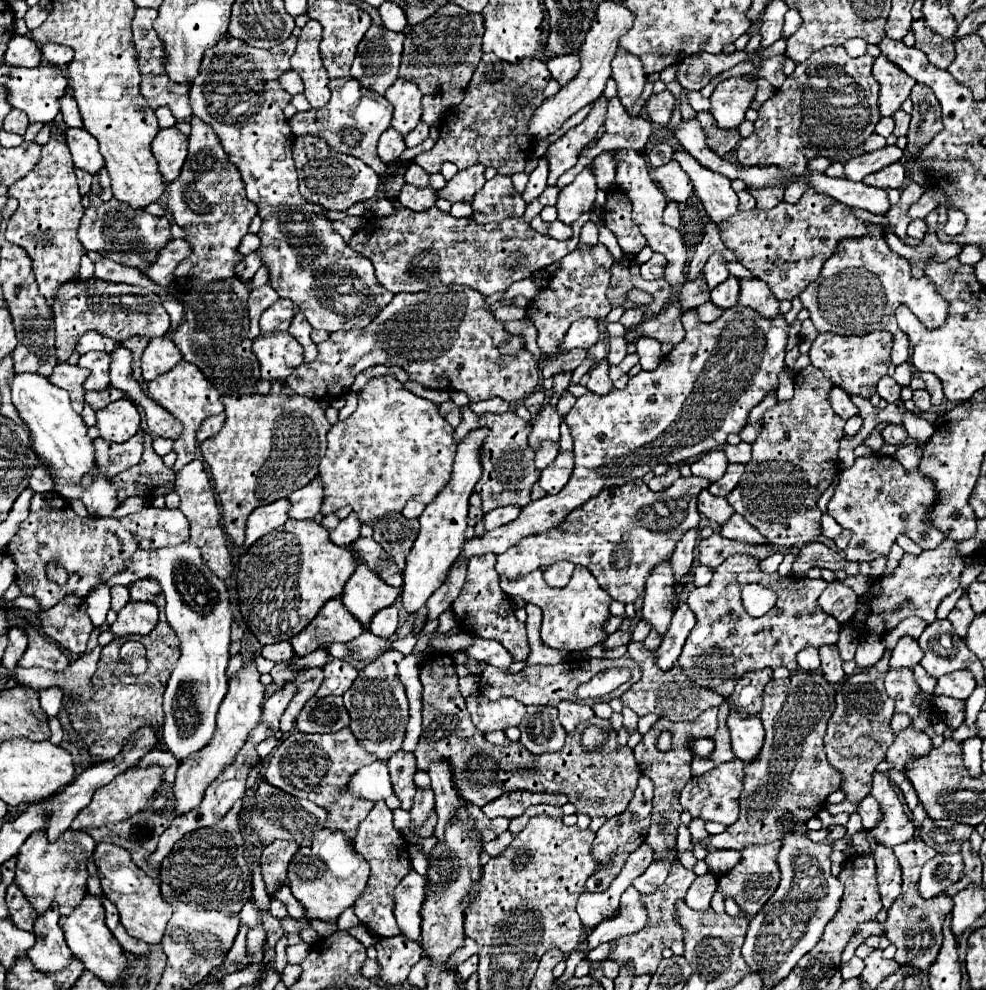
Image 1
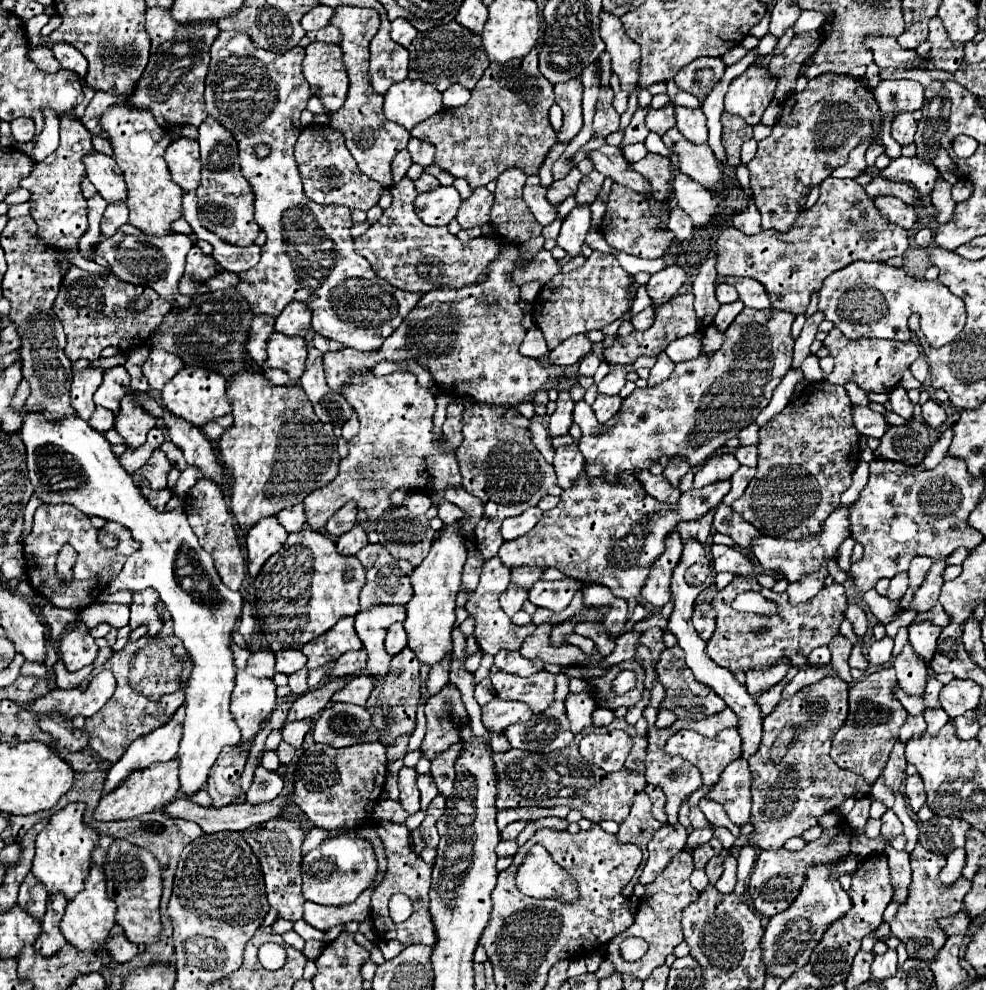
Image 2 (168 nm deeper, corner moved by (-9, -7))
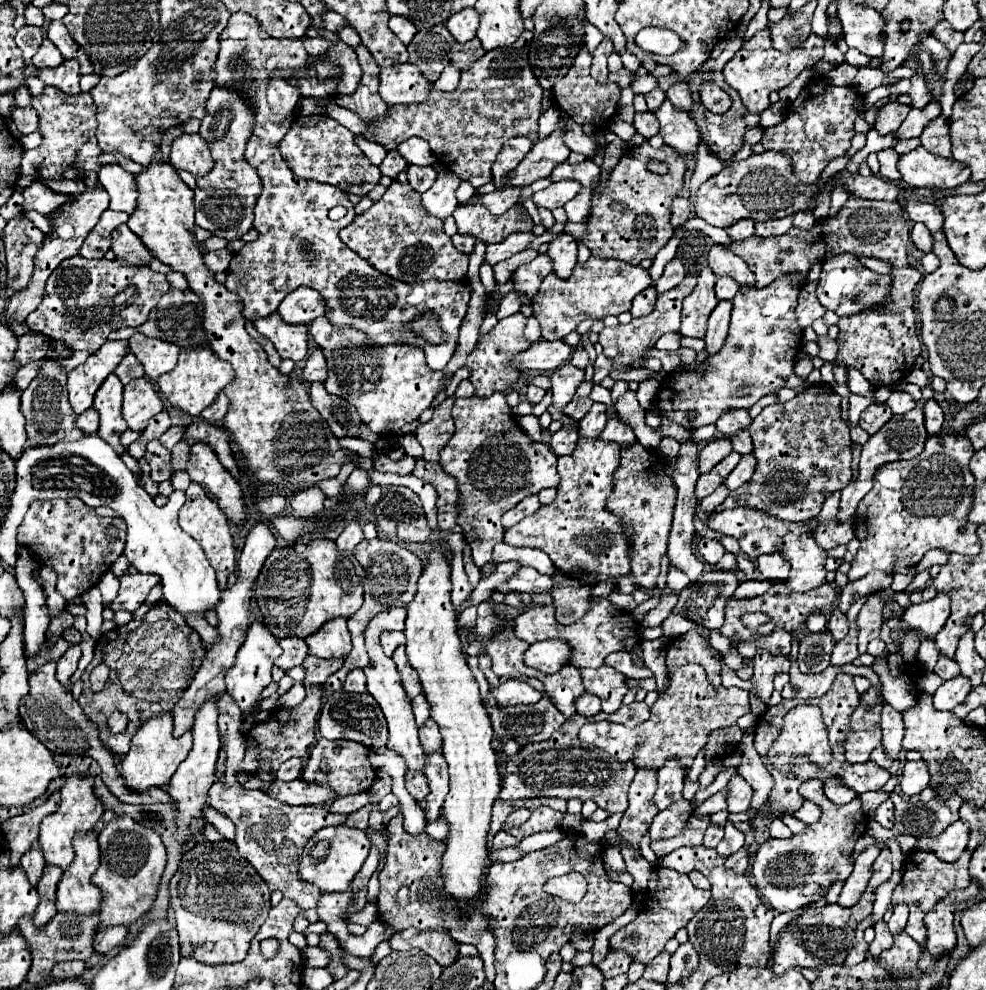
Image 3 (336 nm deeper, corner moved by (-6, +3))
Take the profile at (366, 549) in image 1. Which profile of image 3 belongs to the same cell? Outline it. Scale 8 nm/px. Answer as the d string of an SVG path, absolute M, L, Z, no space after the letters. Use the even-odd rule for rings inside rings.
M372 538L372 540L362 540L356 548L354 548L354 556L360 562L360 566L366 572L364 578L364 604L362 608L348 618L348 630L352 634L352 652L344 658L344 666L340 670L336 670L332 676L328 676L328 680L324 682L324 690L328 690L326 694L332 694L336 690L342 688L346 674L354 668L364 668L368 664L368 654L366 654L366 646L364 646L364 628L368 624L368 620L388 608L394 606L408 606L408 602L414 598L416 592L416 580L422 572L422 562L404 546L386 540L386 538Z

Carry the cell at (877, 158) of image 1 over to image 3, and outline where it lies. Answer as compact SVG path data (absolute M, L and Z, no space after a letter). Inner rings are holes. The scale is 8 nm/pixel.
M926 148L902 154L898 160L902 180L912 188L938 188L950 190L970 180L970 168L956 160L946 160L930 154Z

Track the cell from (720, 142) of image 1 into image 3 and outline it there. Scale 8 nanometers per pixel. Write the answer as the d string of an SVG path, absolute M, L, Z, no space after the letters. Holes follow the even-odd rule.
M724 86L724 90L732 98L732 106L728 112L712 114L708 110L700 110L698 108L700 104L694 104L690 116L696 120L700 128L700 136L702 140L708 142L710 150L716 152L722 160L728 160L732 154L736 154L742 148L744 134L750 128L758 126L760 116L746 110L736 90L732 90L730 86Z

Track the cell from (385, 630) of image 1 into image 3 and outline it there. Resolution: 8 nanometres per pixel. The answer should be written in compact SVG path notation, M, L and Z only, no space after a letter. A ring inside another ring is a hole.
M382 632L380 642L382 642L382 648L384 648L386 656L392 656L392 652L400 644L406 644L406 636L404 636L404 632Z

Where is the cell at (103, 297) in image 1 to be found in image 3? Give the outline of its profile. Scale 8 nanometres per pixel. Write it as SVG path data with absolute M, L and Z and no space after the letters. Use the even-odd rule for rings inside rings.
M72 256L50 274L44 300L26 318L26 324L30 330L48 338L64 340L72 350L94 354L108 340L112 330L124 326L138 328L144 324L150 310L168 290L170 284L166 276L150 270L148 266L126 266L118 260L86 260L82 256Z

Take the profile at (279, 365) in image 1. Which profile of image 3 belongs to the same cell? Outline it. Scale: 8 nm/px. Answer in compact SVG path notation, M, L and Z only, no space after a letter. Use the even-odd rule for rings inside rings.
M278 312L258 318L254 322L256 330L266 336L274 348L278 350L278 354L282 358L290 358L294 362L300 362L306 358L308 354L308 326L298 324L298 326L290 326L286 324Z

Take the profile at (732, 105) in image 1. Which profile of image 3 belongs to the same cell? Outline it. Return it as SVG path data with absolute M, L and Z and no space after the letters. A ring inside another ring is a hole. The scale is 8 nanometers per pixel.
M766 28L762 32L756 32L756 36L752 36L736 52L736 56L724 66L722 74L724 74L726 84L740 94L744 106L750 112L758 112L760 114L762 110L766 110L770 106L770 102L768 102L768 94L770 92L788 86L804 68L812 68L822 56L824 56L824 40L818 34L810 34L804 44L800 44L798 48L794 48L788 54L782 54L776 48L772 48L770 30Z

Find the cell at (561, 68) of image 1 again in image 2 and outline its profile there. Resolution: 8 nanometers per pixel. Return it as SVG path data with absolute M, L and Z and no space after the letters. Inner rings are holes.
M579 78L555 86L555 104L559 104L563 110L563 126L557 132L557 142L569 142L579 134L583 126L581 94L583 94L583 84Z

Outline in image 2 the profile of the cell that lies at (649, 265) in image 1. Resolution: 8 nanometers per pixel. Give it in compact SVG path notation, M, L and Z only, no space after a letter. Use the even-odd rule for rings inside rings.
M669 266L657 274L651 276L649 284L647 284L647 290L649 290L649 296L653 302L669 302L679 290L681 286L685 284L687 280L687 274L681 266Z

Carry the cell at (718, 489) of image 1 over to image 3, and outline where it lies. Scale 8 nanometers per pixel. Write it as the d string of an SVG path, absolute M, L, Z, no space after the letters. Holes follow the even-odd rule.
M752 454L742 456L742 460L740 460L740 462L738 462L738 466L734 468L734 472L730 472L730 476L724 480L724 484L726 484L730 490L740 488L746 480L750 480L750 478L752 478L754 468L756 468L756 458L754 458Z

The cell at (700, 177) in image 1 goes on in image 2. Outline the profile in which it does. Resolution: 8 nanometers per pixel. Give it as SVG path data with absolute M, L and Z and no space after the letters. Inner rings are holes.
M677 128L667 130L663 142L673 154L679 156L679 170L683 174L709 190L721 190L717 188L721 184L721 166L715 162L715 156L707 144L689 142Z

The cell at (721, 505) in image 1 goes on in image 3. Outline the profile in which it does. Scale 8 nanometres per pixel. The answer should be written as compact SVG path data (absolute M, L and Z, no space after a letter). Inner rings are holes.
M734 508L734 510L714 510L708 520L706 520L708 528L734 536L740 542L740 550L748 556L748 558L758 558L760 554L768 554L768 552L780 552L790 564L792 570L786 584L788 588L792 588L794 592L808 592L812 588L818 588L820 584L826 582L826 552L814 542L814 538L808 534L808 530L804 528L804 524L792 524L792 522L780 522L772 516L766 516L764 512L752 510L752 508Z

